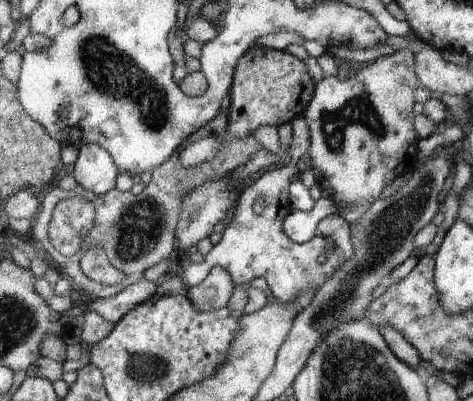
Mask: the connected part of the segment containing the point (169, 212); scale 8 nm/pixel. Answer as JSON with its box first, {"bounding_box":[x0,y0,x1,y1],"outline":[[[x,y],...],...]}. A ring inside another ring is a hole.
{"bounding_box":[28,113,262,299],"outline":[[[218,113],[216,118],[207,122],[201,129],[189,134],[188,139],[178,146],[167,161],[151,170],[151,181],[138,195],[133,195],[130,191],[122,192],[116,188],[103,195],[95,195],[80,185],[77,185],[71,191],[65,191],[56,186],[41,201],[38,214],[31,224],[28,238],[52,255],[54,262],[59,266],[59,271],[63,276],[69,278],[76,290],[87,291],[92,299],[110,298],[127,289],[131,284],[140,282],[144,279],[144,272],[147,268],[166,260],[172,254],[174,240],[176,240],[175,230],[182,210],[183,198],[194,187],[210,182],[212,179],[224,179],[230,176],[238,166],[244,166],[248,160],[252,160],[256,152],[262,148],[254,135],[248,135],[241,139],[230,139],[225,134],[226,125],[227,114]],[[210,136],[218,137],[221,140],[218,154],[211,161],[201,165],[185,167],[179,159],[179,154],[184,150],[184,147],[202,137]],[[74,196],[82,196],[94,205],[95,228],[91,228],[90,232],[83,238],[77,253],[74,253],[71,257],[65,257],[54,249],[54,246],[50,243],[47,226],[56,204],[62,199],[74,198]],[[90,247],[102,247],[104,249],[108,262],[116,268],[116,271],[120,270],[122,274],[125,274],[121,283],[107,287],[90,280],[82,272],[79,262],[85,251]]]}

